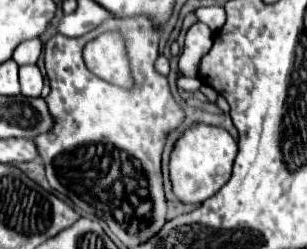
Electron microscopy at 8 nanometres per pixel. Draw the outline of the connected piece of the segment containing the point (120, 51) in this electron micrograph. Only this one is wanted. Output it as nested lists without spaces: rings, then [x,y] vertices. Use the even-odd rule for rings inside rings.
[[[102,33],[84,47],[84,61],[92,73],[98,77],[120,85],[130,87],[132,77],[128,69],[128,55],[120,33]]]

